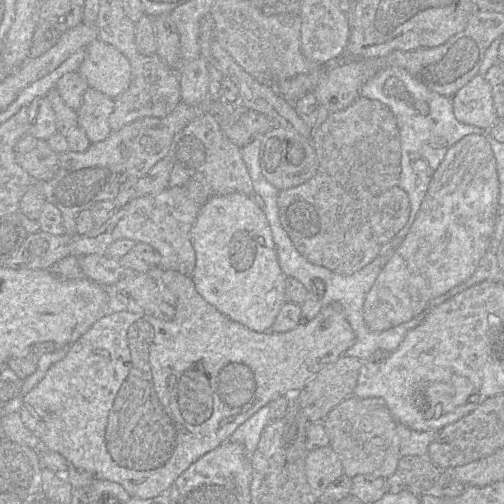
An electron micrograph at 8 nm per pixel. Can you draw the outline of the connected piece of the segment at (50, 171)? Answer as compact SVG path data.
M30 133L22 137L14 147L16 162L29 174L32 181L49 181L58 172L59 154L49 144Z

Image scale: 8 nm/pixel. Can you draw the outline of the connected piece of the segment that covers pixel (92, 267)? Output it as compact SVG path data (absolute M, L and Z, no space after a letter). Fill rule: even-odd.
M85 255L78 262L86 278L103 286L114 286L130 270L106 255Z

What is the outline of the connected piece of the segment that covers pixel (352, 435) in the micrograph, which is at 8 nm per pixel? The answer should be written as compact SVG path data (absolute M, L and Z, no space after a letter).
M350 396L334 407L322 424L329 437L329 447L337 454L344 475L350 478L357 475L388 478L396 473L401 457L399 437L396 421L382 398Z

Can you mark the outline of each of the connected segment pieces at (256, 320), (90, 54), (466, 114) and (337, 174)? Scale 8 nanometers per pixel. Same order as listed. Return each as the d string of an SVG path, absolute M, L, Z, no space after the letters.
M242 193L213 196L197 215L191 230L191 242L196 254L191 279L203 299L220 313L252 331L270 331L281 307L286 303L286 276L280 269L272 232L263 209L250 196Z
M99 38L85 48L85 57L77 72L90 88L111 99L126 91L131 80L131 67L126 57Z
M475 75L452 97L456 119L464 124L489 130L497 121L490 84L483 75Z
M359 97L312 130L318 170L322 171L360 201L375 198L399 183L401 174L401 138L397 119L383 103Z

